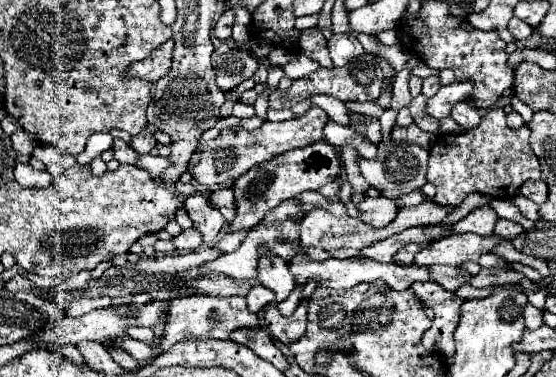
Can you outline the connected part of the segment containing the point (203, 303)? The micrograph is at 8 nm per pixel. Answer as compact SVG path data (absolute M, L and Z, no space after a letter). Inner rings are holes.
M178 297L168 307L164 335L160 347L168 351L184 339L228 339L232 331L242 327L258 327L258 317L248 311L244 297Z

